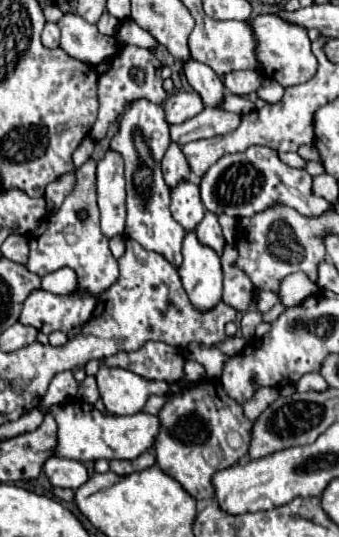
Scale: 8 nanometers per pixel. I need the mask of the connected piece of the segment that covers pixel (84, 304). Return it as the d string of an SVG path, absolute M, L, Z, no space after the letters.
M39 288L27 296L19 322L33 326L46 335L58 330L69 332L75 326L83 326L91 318L95 304L97 298L85 292L59 296Z

